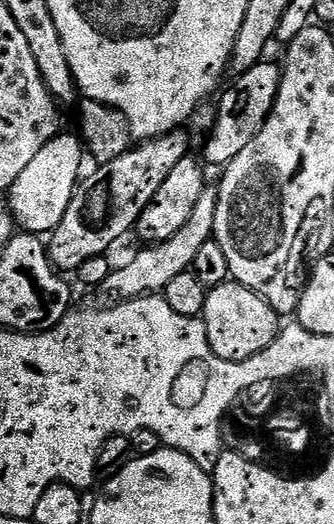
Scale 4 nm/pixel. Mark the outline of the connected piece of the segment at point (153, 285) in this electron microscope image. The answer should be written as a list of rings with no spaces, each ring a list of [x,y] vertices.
[[[207,186],[199,197],[199,206],[195,206],[195,214],[187,218],[187,226],[162,244],[150,244],[142,247],[130,258],[129,264],[122,268],[114,267],[105,279],[104,291],[118,292],[121,300],[134,300],[140,296],[152,296],[164,293],[166,286],[178,275],[190,271],[195,262],[195,253],[202,248],[203,242],[214,239],[215,210],[217,209],[217,188]]]

